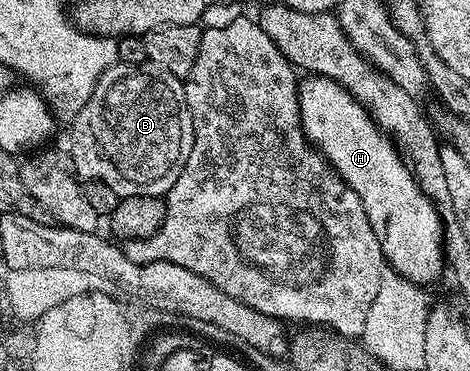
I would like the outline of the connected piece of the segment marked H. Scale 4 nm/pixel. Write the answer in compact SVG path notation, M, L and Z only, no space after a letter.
M312 74L307 80L304 78L300 82L299 116L303 132L312 147L324 155L336 173L347 182L349 189L353 189L353 193L361 197L365 217L369 217L369 225L373 225L373 233L377 233L377 241L383 250L386 266L416 285L428 285L427 283L433 282L445 271L445 223L444 220L439 220L440 208L432 203L419 187L406 158L395 146L395 140L375 124L370 111L358 103L351 96L351 92L342 87L336 79L330 79L325 75Z

